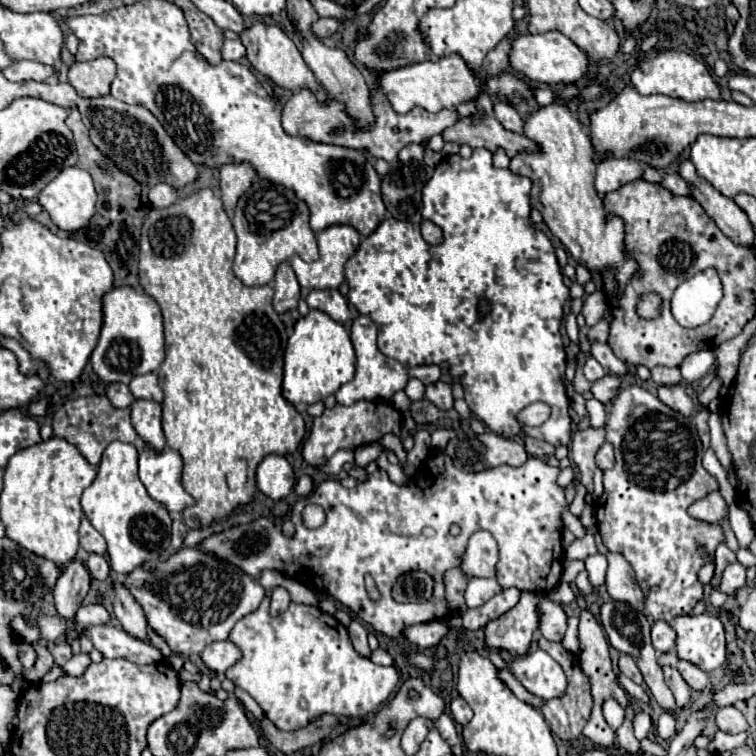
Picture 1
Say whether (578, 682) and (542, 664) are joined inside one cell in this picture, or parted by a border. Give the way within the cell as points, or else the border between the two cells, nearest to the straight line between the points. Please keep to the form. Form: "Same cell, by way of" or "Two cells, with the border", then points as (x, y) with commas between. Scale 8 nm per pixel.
Two cells, with the border (538, 648), (548, 653), (557, 662), (557, 665), (561, 666), (567, 678), (567, 688), (564, 694), (547, 701)

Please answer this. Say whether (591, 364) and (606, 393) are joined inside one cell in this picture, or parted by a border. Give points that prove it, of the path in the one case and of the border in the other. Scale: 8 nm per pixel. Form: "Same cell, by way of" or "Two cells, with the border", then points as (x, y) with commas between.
Two cells, with the border (591, 383), (596, 382), (596, 380), (600, 380), (600, 378), (603, 378), (607, 373)

